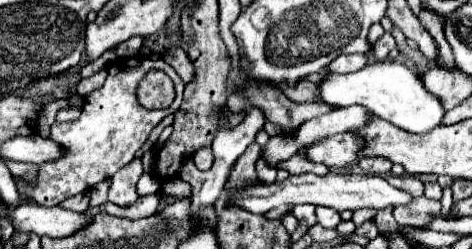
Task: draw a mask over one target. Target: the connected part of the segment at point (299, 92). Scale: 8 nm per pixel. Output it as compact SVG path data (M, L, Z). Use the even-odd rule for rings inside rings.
M321 74L303 76L303 80L299 80L295 88L285 88L285 96L291 98L293 102L319 102L315 98L317 98L317 88L321 78L323 78Z

